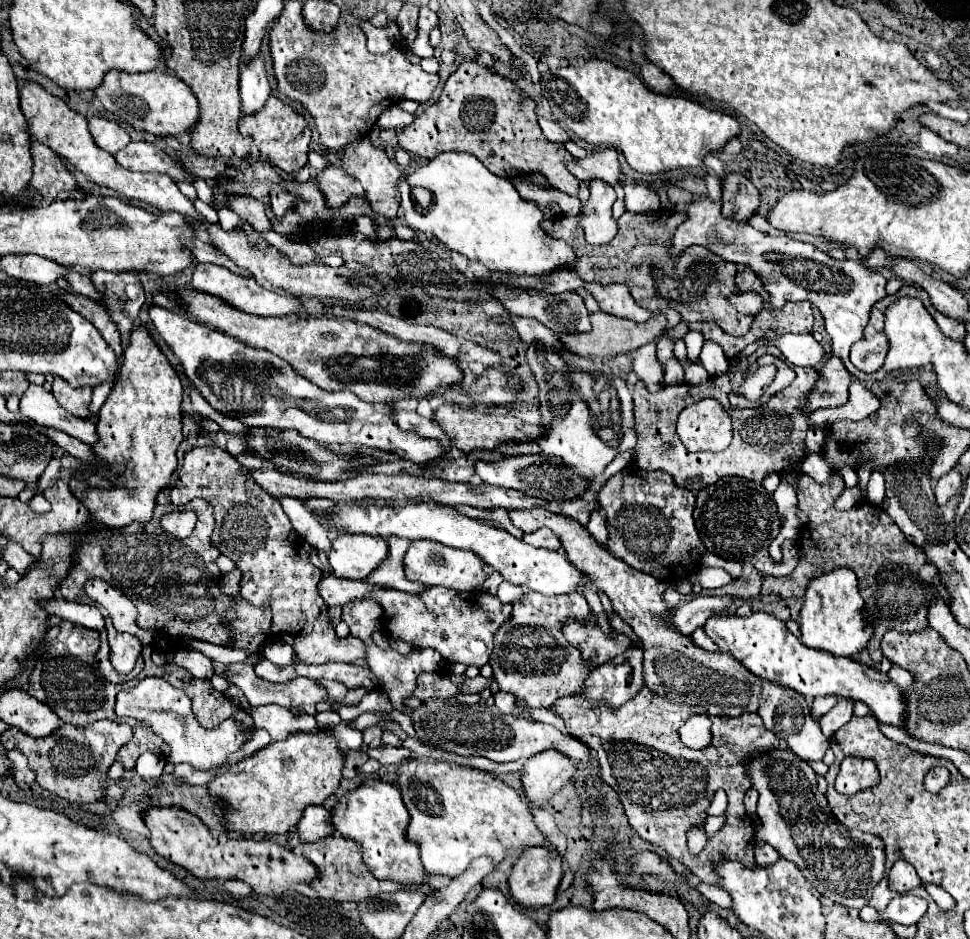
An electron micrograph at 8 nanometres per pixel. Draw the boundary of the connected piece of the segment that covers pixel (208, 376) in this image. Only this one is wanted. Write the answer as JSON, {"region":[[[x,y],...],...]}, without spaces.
{"region":[[[151,306],[151,320],[179,358],[189,382],[197,392],[223,416],[233,416],[249,428],[277,428],[297,430],[301,436],[319,444],[355,444],[357,448],[377,448],[393,452],[407,462],[429,464],[439,458],[439,444],[419,438],[417,434],[403,432],[395,424],[395,412],[391,404],[367,404],[349,390],[327,392],[303,378],[293,366],[279,356],[249,348],[243,342],[209,328],[207,324],[173,314],[161,306]]]}

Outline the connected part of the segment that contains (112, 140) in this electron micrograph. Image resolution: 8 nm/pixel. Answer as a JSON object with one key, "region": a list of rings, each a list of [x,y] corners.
{"region":[[[97,116],[89,120],[89,132],[95,144],[109,154],[117,154],[117,150],[127,146],[131,140],[127,130],[121,128],[117,122],[107,120],[107,118],[97,118]]]}

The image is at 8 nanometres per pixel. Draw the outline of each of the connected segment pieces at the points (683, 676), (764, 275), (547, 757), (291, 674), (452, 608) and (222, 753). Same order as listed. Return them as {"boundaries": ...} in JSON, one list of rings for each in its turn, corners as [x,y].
{"boundaries":[[[[543,508],[509,510],[509,518],[523,532],[535,532],[543,526],[551,528],[557,534],[557,538],[561,540],[563,550],[567,554],[567,560],[573,562],[573,566],[577,566],[579,570],[583,570],[583,574],[587,574],[591,578],[591,582],[595,582],[595,586],[599,586],[599,590],[603,590],[609,596],[615,612],[633,628],[633,632],[643,642],[643,652],[645,652],[643,678],[645,678],[645,686],[651,692],[663,694],[671,702],[679,702],[679,704],[687,704],[687,706],[703,706],[711,716],[739,716],[743,712],[757,712],[761,690],[763,690],[763,680],[759,676],[751,674],[731,654],[701,650],[693,644],[693,640],[689,636],[683,638],[681,634],[675,634],[675,630],[671,630],[671,626],[663,626],[663,618],[659,618],[659,614],[663,614],[663,610],[667,610],[665,602],[663,602],[663,590],[667,588],[667,582],[657,580],[651,574],[639,572],[639,570],[627,566],[623,560],[615,558],[607,548],[603,548],[599,542],[595,542],[595,538],[589,534],[589,530],[585,526],[581,526],[575,518],[567,518],[563,514],[555,514],[555,512],[549,512],[549,510],[543,510]]],[[[707,196],[693,198],[685,210],[687,220],[679,224],[673,236],[673,254],[681,254],[687,246],[699,244],[711,252],[723,256],[727,262],[735,262],[755,270],[763,286],[769,290],[769,302],[773,310],[781,310],[787,302],[809,300],[815,304],[825,320],[825,332],[831,336],[831,350],[837,354],[845,368],[859,380],[883,380],[889,372],[885,364],[873,374],[863,374],[849,360],[849,348],[863,338],[863,330],[869,322],[869,312],[875,302],[887,296],[885,276],[873,272],[857,260],[835,260],[829,254],[821,252],[813,244],[789,238],[789,236],[771,236],[751,228],[747,222],[737,222],[721,214],[721,200],[711,200]]],[[[557,748],[543,750],[529,758],[523,766],[521,780],[531,806],[545,804],[569,778],[573,778],[575,770],[573,760]]],[[[263,658],[257,666],[255,666],[255,674],[269,680],[269,682],[287,682],[291,678],[297,678],[297,672],[295,672],[295,666],[287,666],[287,668],[281,668],[281,666],[275,666],[273,662],[269,662],[267,658]]],[[[335,574],[325,576],[317,584],[319,596],[329,606],[343,606],[345,602],[361,596],[373,596],[383,606],[385,630],[397,638],[403,638],[413,648],[435,648],[445,660],[463,662],[467,666],[485,666],[493,652],[495,632],[511,620],[511,606],[503,606],[499,598],[491,594],[481,594],[475,590],[471,594],[459,594],[457,590],[447,590],[443,586],[431,586],[423,594],[405,594],[395,588],[371,586],[367,582],[355,582],[347,578],[337,578]]],[[[145,678],[137,684],[137,688],[121,690],[117,694],[115,712],[119,718],[133,716],[137,720],[147,722],[169,744],[169,748],[171,748],[169,762],[171,764],[187,762],[195,770],[219,770],[219,768],[223,768],[227,764],[227,758],[231,754],[235,754],[237,750],[241,750],[253,738],[255,728],[249,730],[233,718],[223,720],[213,730],[205,730],[197,724],[197,720],[193,716],[189,716],[189,708],[191,708],[191,702],[181,690],[173,688],[163,678]]]]}

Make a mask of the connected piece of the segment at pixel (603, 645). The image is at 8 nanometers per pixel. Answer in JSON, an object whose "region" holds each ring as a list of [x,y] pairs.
{"region":[[[591,612],[585,620],[577,618],[565,618],[561,626],[567,642],[583,652],[585,658],[593,660],[593,664],[601,666],[603,662],[615,658],[617,654],[623,654],[623,650],[631,648],[631,638],[627,634],[621,634],[613,630],[613,636],[607,636],[601,626],[595,612]]]}

